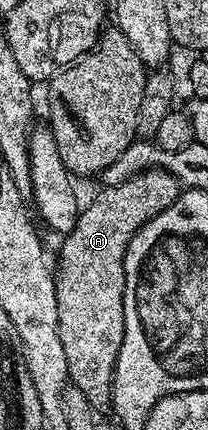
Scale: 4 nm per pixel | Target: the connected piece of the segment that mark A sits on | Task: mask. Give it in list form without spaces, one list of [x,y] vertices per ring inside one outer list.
[[[150,168],[148,171],[136,174],[124,182],[103,187],[101,190],[103,192],[100,193],[87,208],[85,205],[85,207],[79,211],[78,220],[74,224],[74,229],[61,237],[62,249],[58,252],[58,268],[56,264],[56,275],[54,278],[56,310],[58,311],[58,329],[60,330],[60,343],[64,346],[64,358],[68,358],[69,383],[73,385],[77,391],[84,394],[87,405],[94,410],[105,409],[107,405],[110,404],[110,392],[114,389],[114,367],[116,366],[116,358],[120,352],[120,342],[124,336],[124,282],[126,281],[126,275],[124,274],[124,262],[122,260],[126,256],[126,247],[131,238],[134,237],[134,234],[141,230],[153,216],[160,214],[164,210],[168,210],[178,201],[180,185],[175,176],[170,172],[165,172],[162,168]]]

